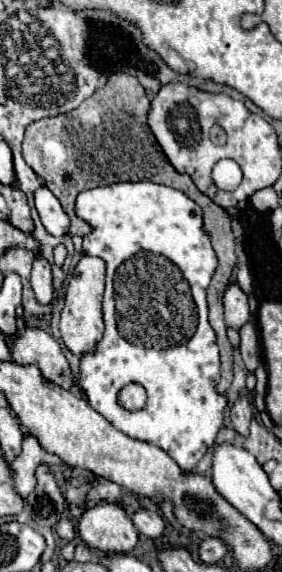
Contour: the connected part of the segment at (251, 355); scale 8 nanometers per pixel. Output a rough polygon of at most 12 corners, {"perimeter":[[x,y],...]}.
{"perimeter":[[255,322],[239,328],[241,356],[249,372],[259,366]]}

